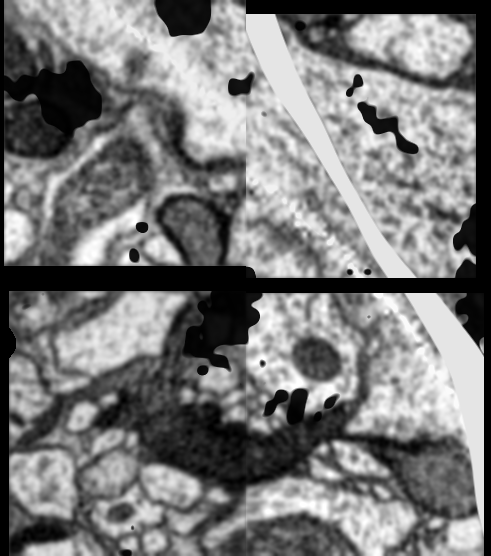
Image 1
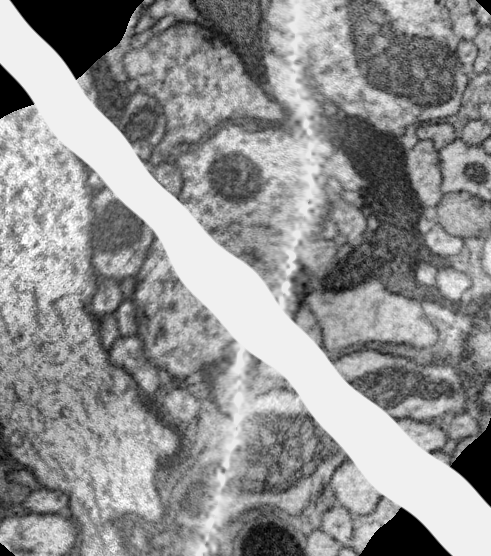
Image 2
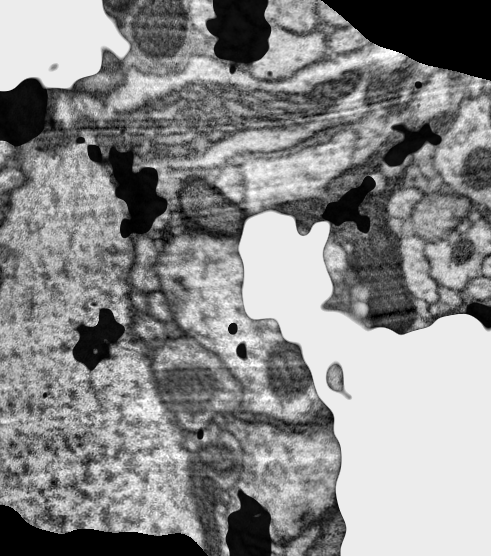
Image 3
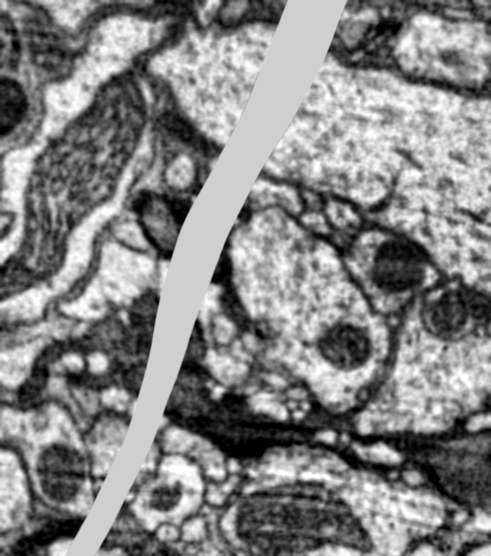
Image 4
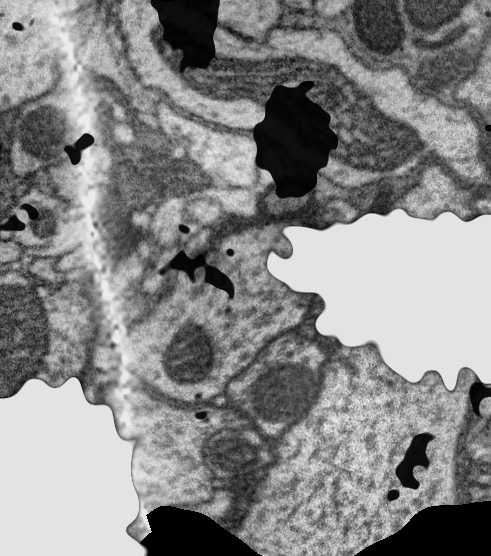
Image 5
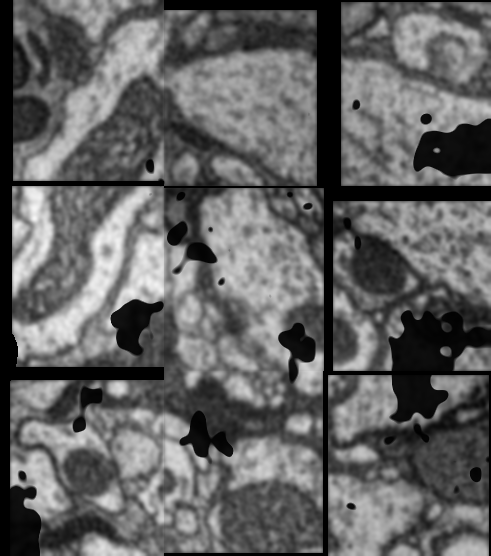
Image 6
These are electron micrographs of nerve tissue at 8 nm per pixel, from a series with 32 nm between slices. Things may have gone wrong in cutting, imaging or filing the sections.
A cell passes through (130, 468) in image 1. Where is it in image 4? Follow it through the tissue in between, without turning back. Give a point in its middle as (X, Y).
(112, 445)

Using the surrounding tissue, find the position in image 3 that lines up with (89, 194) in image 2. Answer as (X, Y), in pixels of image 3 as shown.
(179, 433)

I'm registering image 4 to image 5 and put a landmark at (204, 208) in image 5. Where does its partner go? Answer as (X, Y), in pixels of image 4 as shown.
(219, 331)

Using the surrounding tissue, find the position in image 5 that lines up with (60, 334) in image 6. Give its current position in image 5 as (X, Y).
(146, 70)

